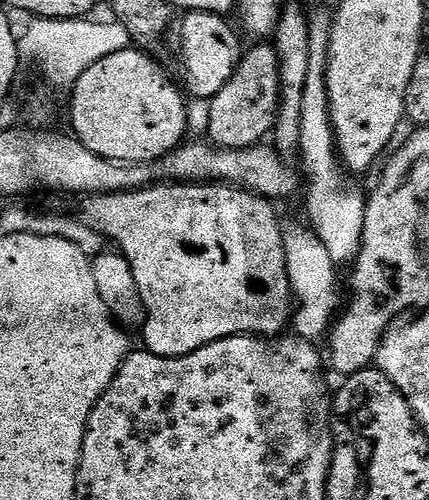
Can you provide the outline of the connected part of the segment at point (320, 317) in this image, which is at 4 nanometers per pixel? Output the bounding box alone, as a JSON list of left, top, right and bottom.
[284,226,341,340]

